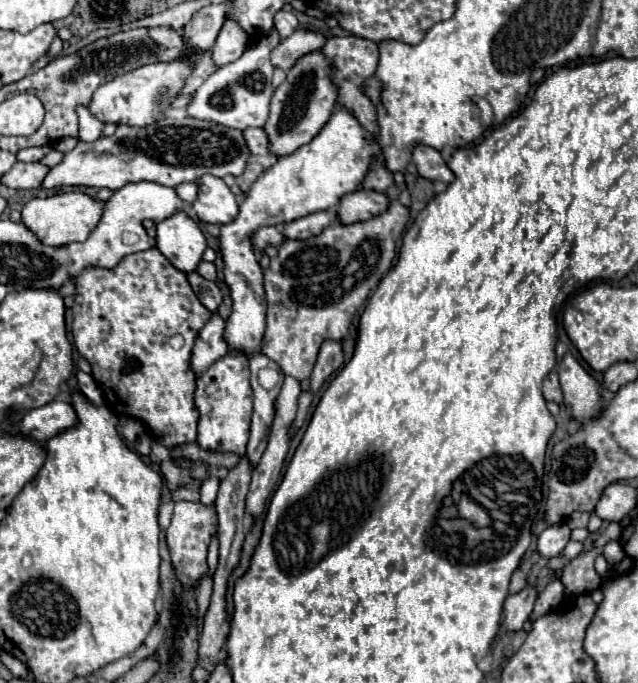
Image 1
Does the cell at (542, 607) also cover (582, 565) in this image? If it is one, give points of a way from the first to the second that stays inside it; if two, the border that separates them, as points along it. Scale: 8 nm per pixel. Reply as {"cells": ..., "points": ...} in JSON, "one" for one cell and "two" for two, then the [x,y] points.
{"cells":"two","points":[[558,576],[562,580],[562,583],[564,583],[565,599]]}

